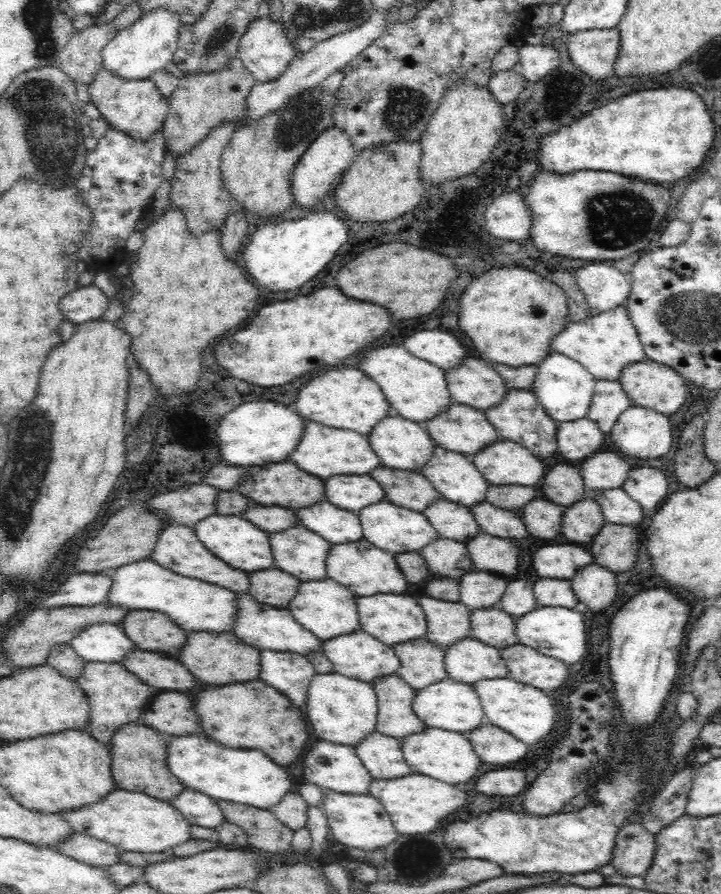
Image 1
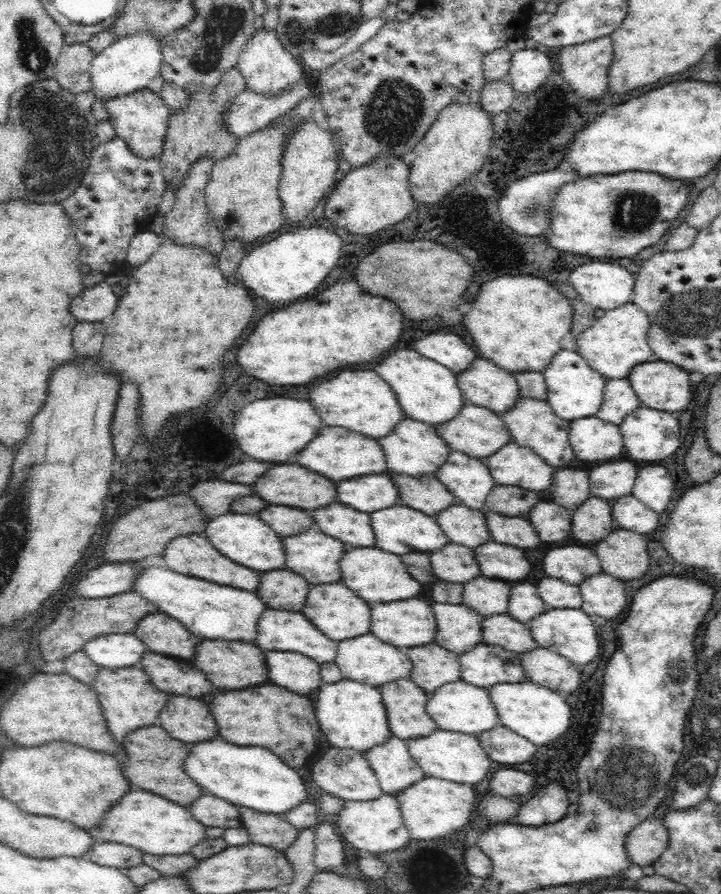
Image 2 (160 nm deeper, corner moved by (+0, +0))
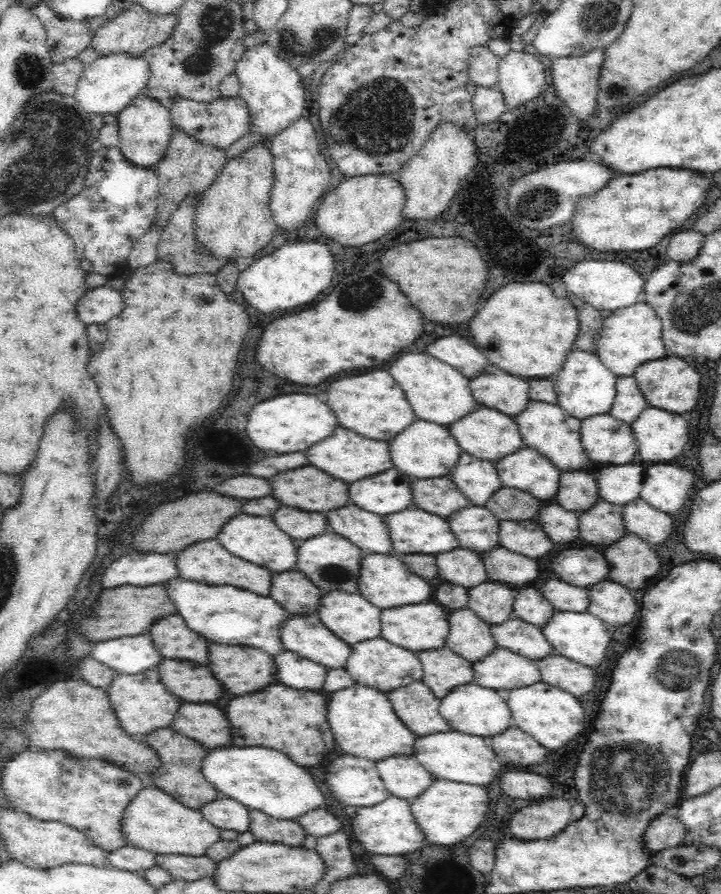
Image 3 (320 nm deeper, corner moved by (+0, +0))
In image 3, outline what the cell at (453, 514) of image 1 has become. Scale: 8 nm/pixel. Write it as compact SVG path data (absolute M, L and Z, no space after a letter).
M469 504L445 519L462 548L483 553L499 545L500 520L485 506Z

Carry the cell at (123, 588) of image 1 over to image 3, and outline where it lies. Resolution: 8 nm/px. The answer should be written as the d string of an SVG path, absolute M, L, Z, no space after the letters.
M180 576L171 577L160 582L165 590L166 596L174 605L178 613L192 632L204 636L210 642L216 644L246 644L254 648L262 648L268 654L278 654L284 651L279 643L279 626L287 618L288 613L277 602L269 596L260 596L255 592L246 592L246 589L239 589L234 585L209 585L198 581L186 580Z

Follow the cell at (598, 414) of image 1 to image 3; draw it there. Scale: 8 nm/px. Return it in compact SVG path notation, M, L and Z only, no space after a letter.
M633 376L616 377L615 397L608 415L629 425L648 407Z

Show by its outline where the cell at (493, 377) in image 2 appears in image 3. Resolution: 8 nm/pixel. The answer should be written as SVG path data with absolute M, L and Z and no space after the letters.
M487 364L481 373L469 379L468 386L478 406L492 408L514 418L530 402L528 383L520 378L502 372L496 365Z

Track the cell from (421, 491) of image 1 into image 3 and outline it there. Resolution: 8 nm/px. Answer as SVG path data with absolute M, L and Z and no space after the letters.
M448 476L412 479L410 494L411 506L444 519L469 505L466 497L451 483Z

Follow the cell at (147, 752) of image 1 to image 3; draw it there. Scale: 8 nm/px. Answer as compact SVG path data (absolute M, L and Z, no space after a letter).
M171 727L154 729L143 736L142 740L158 755L159 761L158 768L143 777L147 785L169 794L174 800L190 809L199 810L204 804L216 799L216 789L200 774L202 758L208 751L202 748L202 745L174 732Z

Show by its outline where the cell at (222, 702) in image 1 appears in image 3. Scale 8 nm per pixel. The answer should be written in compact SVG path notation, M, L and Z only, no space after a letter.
M272 684L260 692L252 692L246 696L238 696L230 700L224 708L226 720L230 724L230 734L232 734L232 746L264 746L264 748L274 748L278 752L284 752L294 760L298 766L314 766L318 764L334 746L330 744L330 732L328 740L322 738L322 732L326 732L326 698L314 692L298 692L294 688L286 688L282 684Z

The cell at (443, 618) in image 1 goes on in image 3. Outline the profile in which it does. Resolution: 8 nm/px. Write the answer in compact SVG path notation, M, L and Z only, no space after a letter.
M470 607L452 609L446 615L449 629L445 646L452 652L472 662L494 650L495 642L489 631L491 624L482 620Z

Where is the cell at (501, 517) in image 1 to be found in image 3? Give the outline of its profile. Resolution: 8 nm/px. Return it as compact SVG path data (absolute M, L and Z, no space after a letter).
M530 520L499 521L499 542L500 546L530 558L542 558L552 550L552 542L546 538L544 530Z

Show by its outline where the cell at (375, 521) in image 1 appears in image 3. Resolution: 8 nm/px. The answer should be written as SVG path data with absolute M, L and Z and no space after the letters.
M414 506L388 514L386 516L386 530L388 530L390 542L392 542L391 550L398 555L440 554L440 552L450 552L459 547L446 519Z

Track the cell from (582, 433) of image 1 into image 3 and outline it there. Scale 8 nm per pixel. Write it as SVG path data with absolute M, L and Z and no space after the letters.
M608 414L582 419L580 442L591 462L623 465L637 460L631 428Z

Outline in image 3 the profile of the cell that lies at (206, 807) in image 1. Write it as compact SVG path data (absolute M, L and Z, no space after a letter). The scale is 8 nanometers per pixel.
M216 798L204 804L199 812L208 823L220 830L236 830L239 833L249 830L249 810L236 800Z

